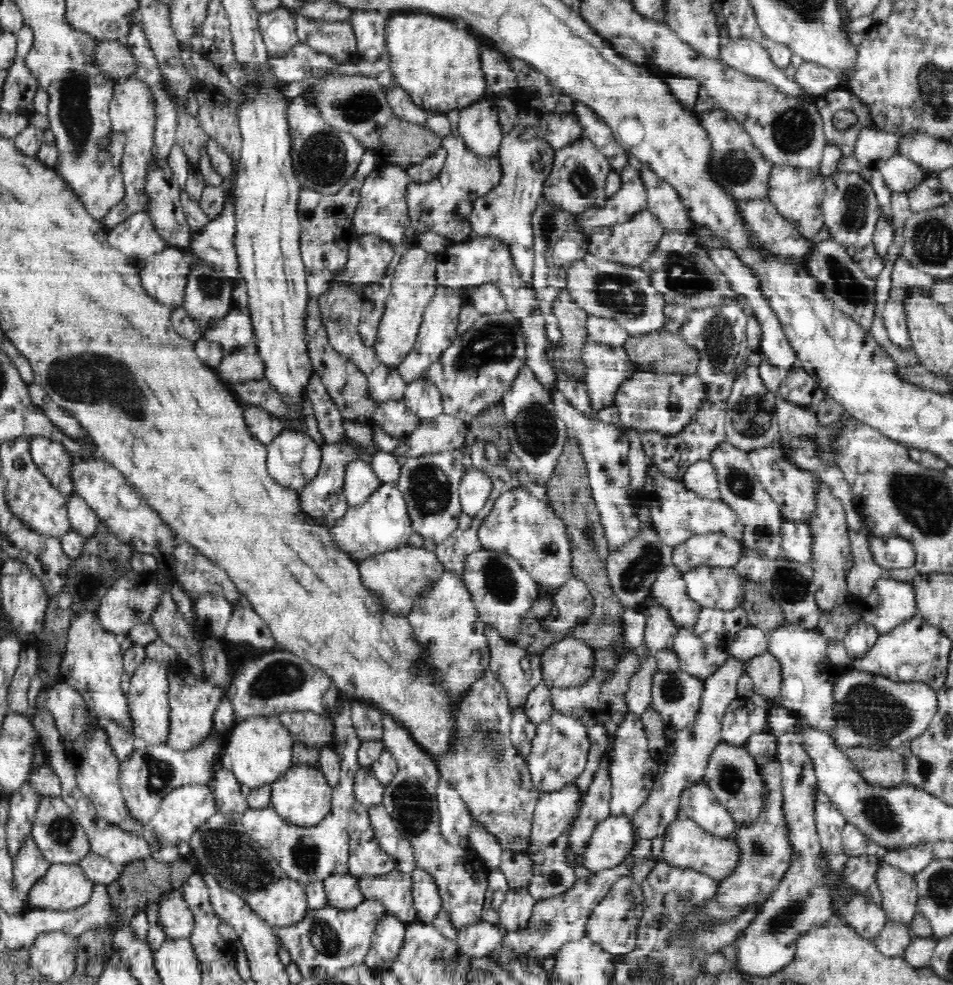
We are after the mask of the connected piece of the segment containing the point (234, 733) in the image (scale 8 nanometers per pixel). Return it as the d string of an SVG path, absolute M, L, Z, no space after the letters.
M254 716L234 724L233 728L228 732L224 754L230 756L232 771L234 771L234 775L236 775L240 784L244 784L244 786L248 786L250 789L256 789L271 785L293 767L292 748L294 748L294 741L290 731L280 722L278 717Z

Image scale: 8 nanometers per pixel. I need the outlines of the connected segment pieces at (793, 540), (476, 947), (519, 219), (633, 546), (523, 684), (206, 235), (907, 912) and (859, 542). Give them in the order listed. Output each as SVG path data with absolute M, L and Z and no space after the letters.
M784 518L782 521L782 557L788 561L797 561L802 564L809 564L812 556L812 537L809 527L805 522L792 521Z
M482 920L473 925L461 927L457 935L456 945L462 956L484 957L499 946L502 930L498 923Z
M532 104L522 106L516 122L516 131L503 134L502 144L496 154L502 163L502 181L497 188L471 202L472 212L467 218L474 236L496 239L508 247L514 268L518 271L519 280L524 287L533 286L535 250L532 216L541 200L544 180L550 176L556 151L541 140L524 143L519 139L520 129L534 124L539 114Z
M647 496L642 497L637 509L637 519L640 522L640 530L636 536L632 536L626 544L622 544L616 552L608 556L607 574L610 586L619 601L622 609L625 607L638 608L651 592L651 586L658 574L672 563L672 548L667 546L662 540L655 527L652 526L653 502Z
M486 626L483 633L489 646L489 667L496 674L498 681L504 685L511 716L514 716L516 710L526 704L528 694L542 683L539 655L533 655L518 648L512 642L504 639L500 631L496 631L494 627Z
M231 192L226 193L226 202L223 212L209 221L199 232L192 234L192 246L190 252L198 259L213 264L215 270L220 270L225 278L235 284L239 278L239 262L237 261L237 250L235 247L235 213L233 208L233 196Z
M882 862L878 870L878 883L883 898L880 905L889 922L903 924L909 928L919 912L919 894L913 875L904 874Z
M849 529L851 550L855 560L847 583L853 600L860 601L862 598L866 598L873 590L874 583L878 578L892 578L892 580L911 583L918 575L915 566L912 566L912 568L900 568L900 570L882 569L873 560L867 537L867 535L857 534L854 530Z

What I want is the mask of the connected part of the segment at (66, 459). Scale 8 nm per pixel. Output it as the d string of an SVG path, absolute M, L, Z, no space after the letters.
M43 436L29 439L29 451L34 464L58 492L66 496L74 494L69 477L69 466L75 460L61 445Z

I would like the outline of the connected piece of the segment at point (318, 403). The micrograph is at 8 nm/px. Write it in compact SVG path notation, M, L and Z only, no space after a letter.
M316 374L310 380L308 396L312 403L314 418L317 420L318 430L324 444L340 446L340 444L345 442L345 444L351 444L353 448L361 448L360 443L346 435L343 416Z

